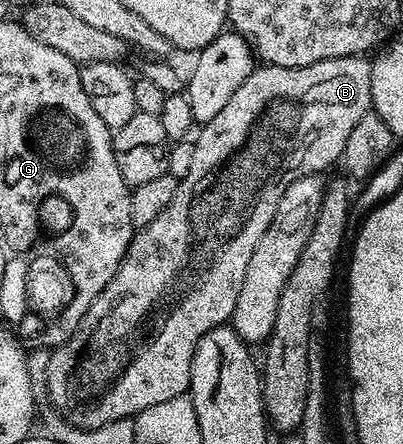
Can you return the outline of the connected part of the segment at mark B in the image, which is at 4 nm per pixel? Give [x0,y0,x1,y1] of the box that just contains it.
[49,56,372,428]

